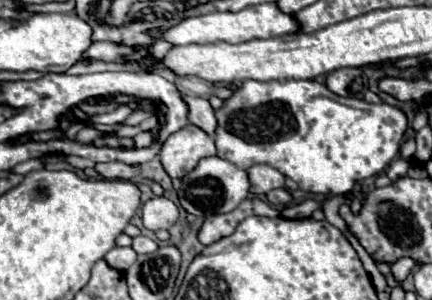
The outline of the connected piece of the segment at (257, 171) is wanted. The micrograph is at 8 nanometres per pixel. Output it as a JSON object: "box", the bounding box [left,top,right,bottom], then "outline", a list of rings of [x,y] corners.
{"box":[246,165,284,195],"outline":[[[252,165],[246,169],[250,179],[250,193],[262,195],[272,189],[284,187],[284,175],[270,165]]]}

